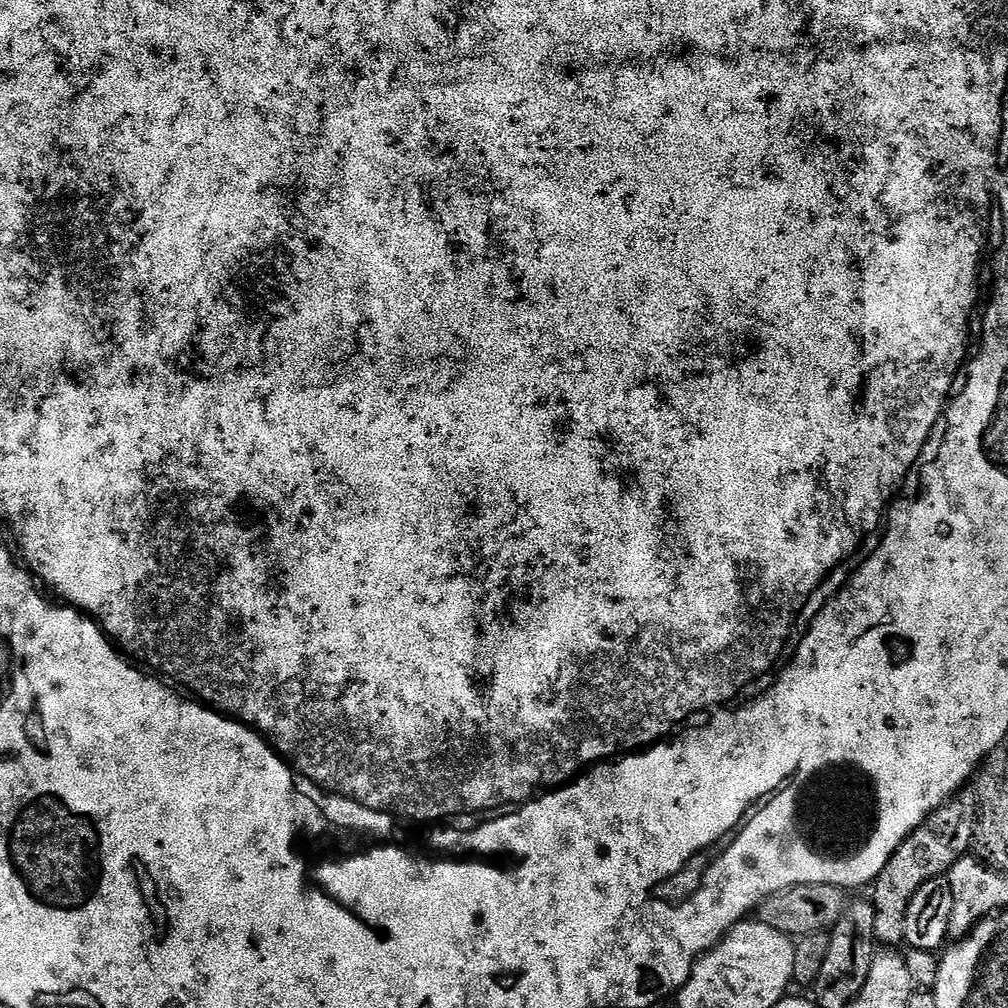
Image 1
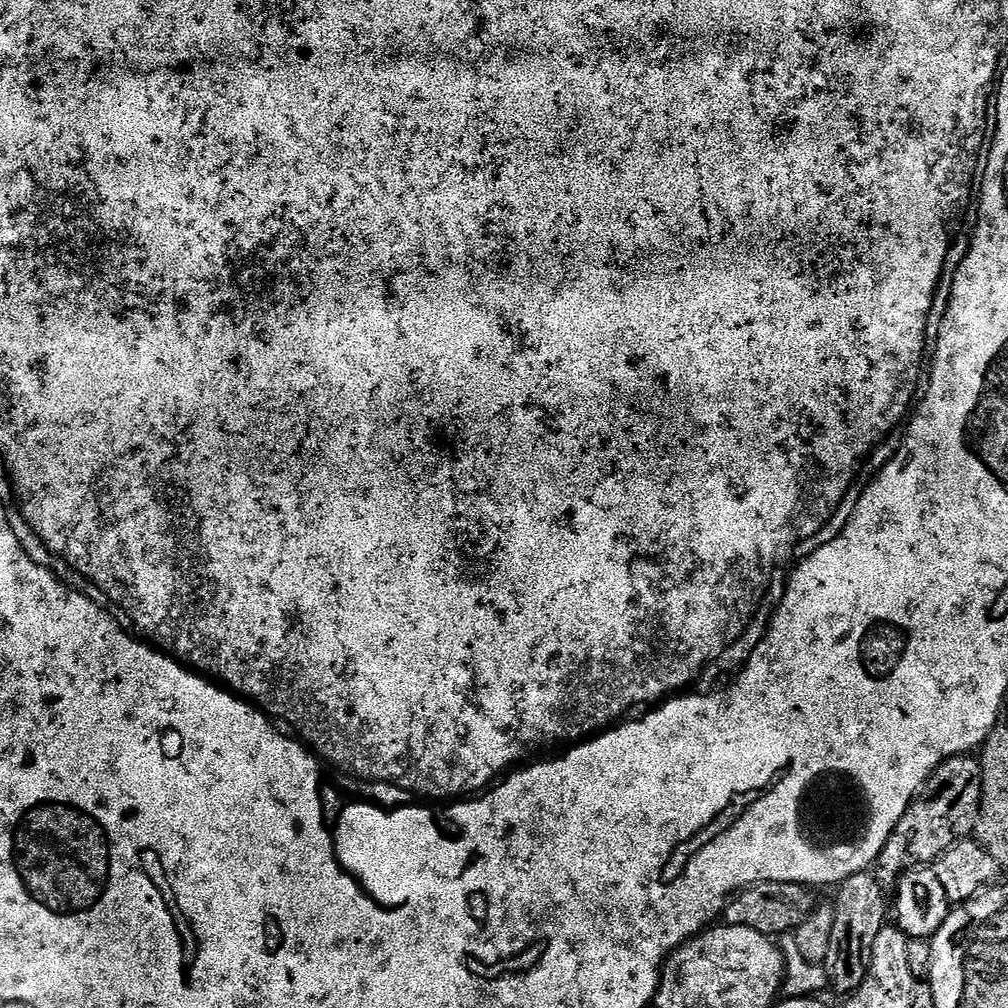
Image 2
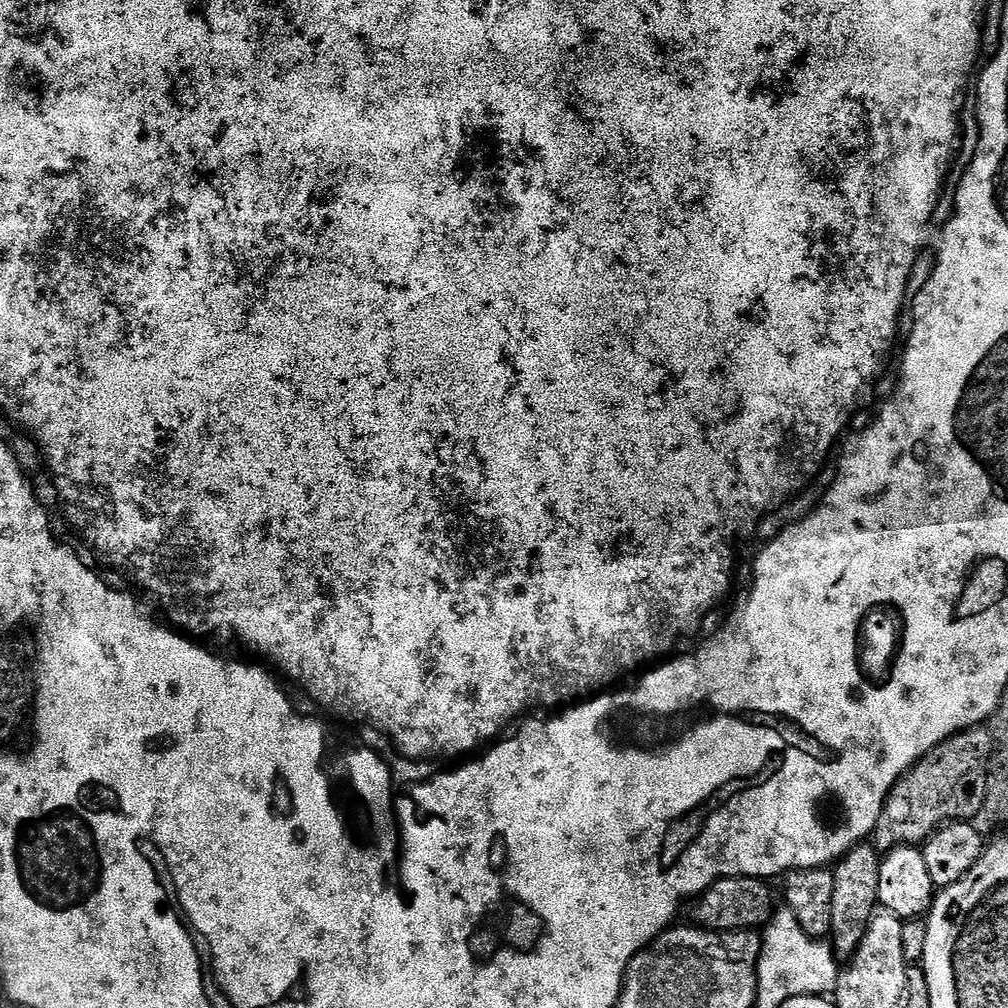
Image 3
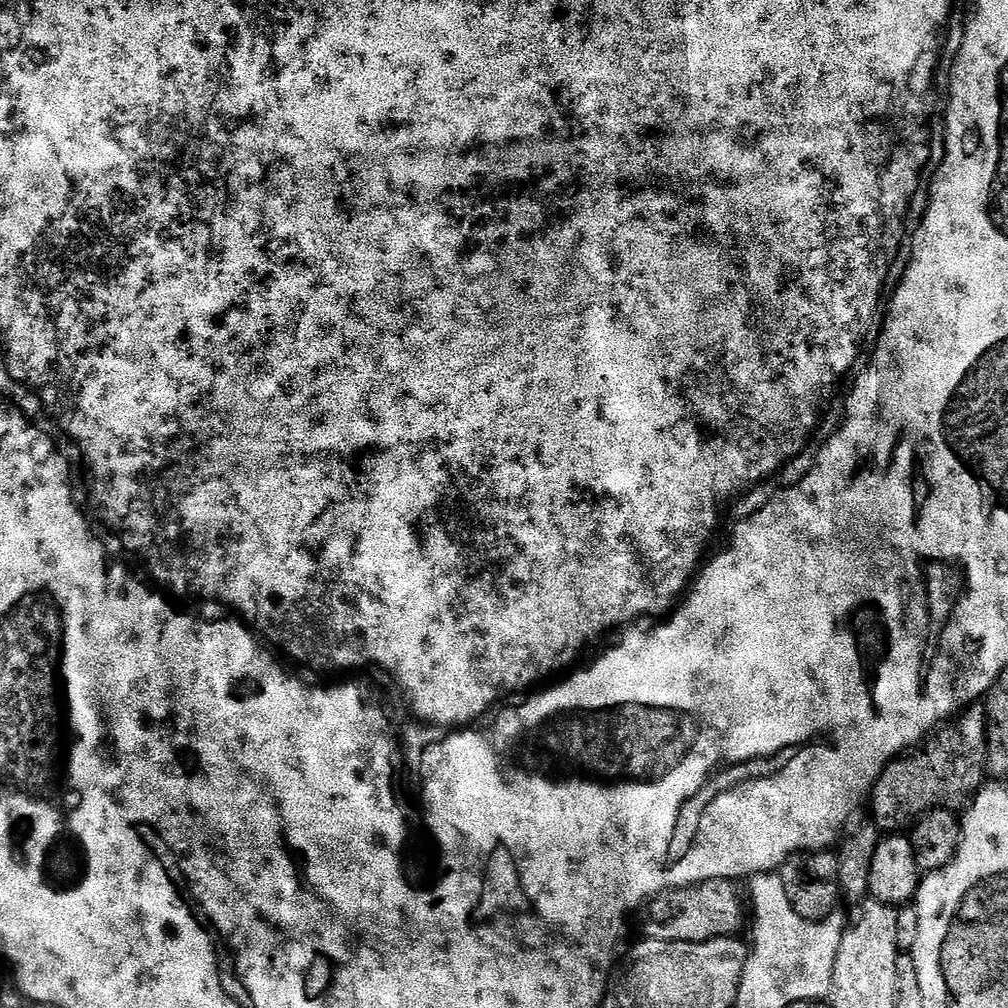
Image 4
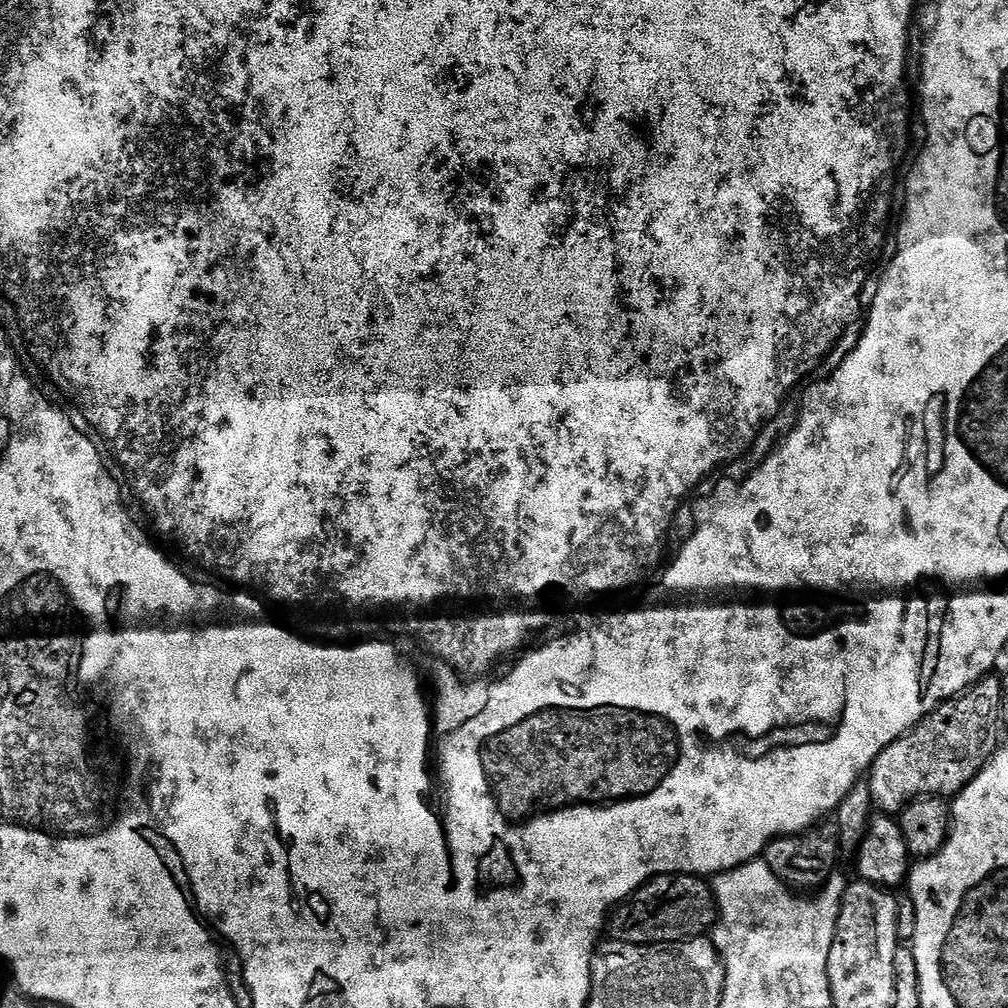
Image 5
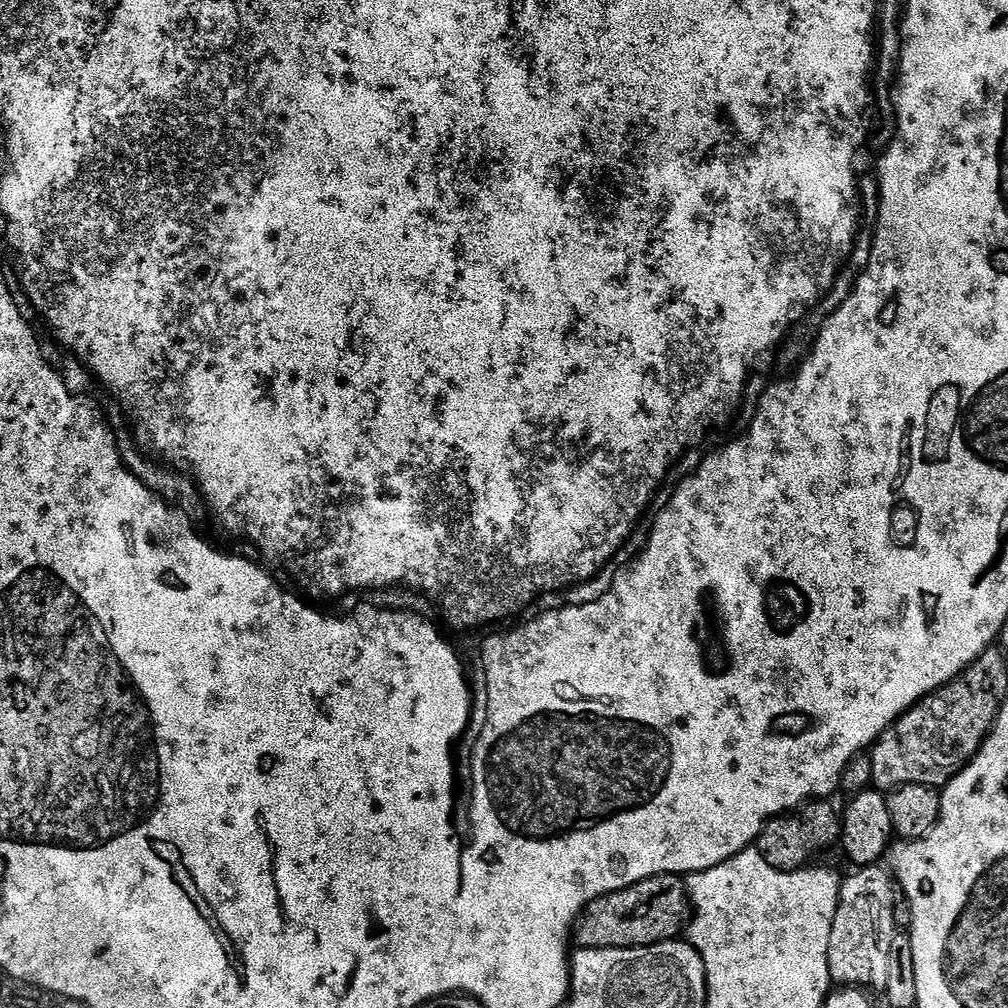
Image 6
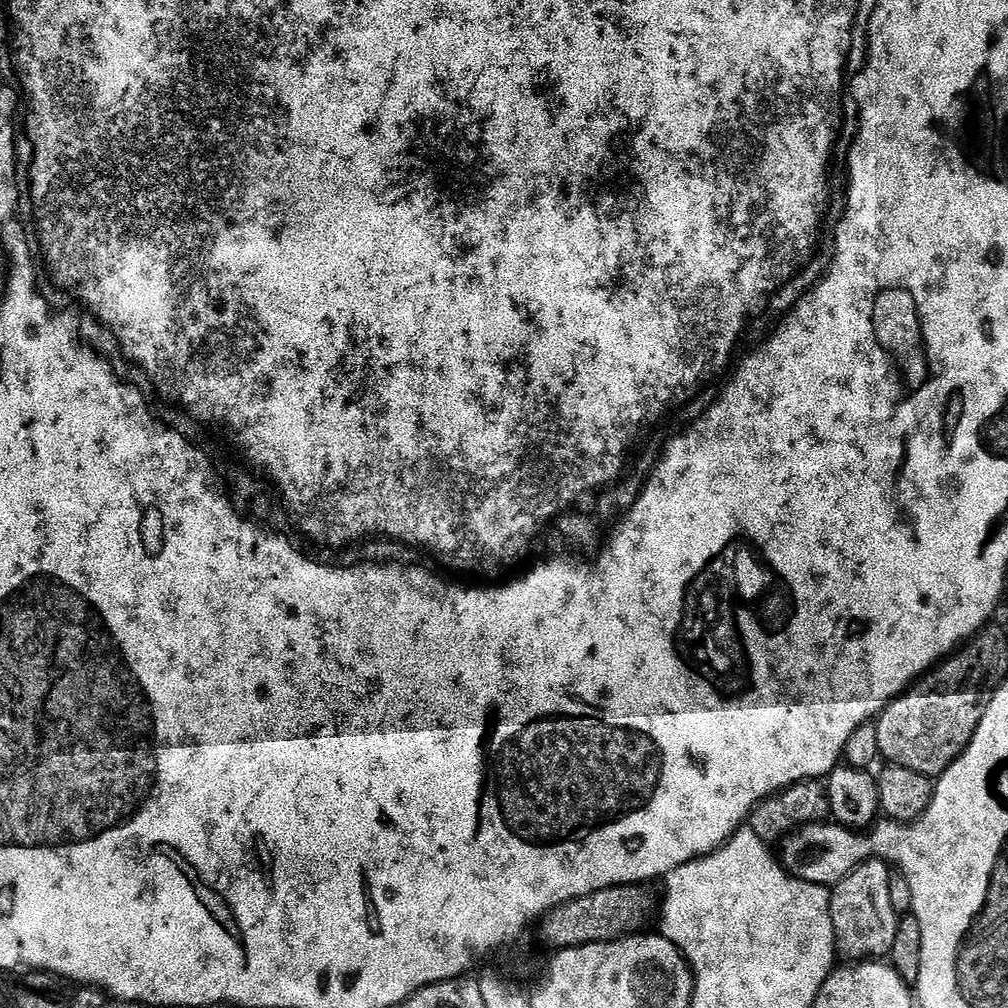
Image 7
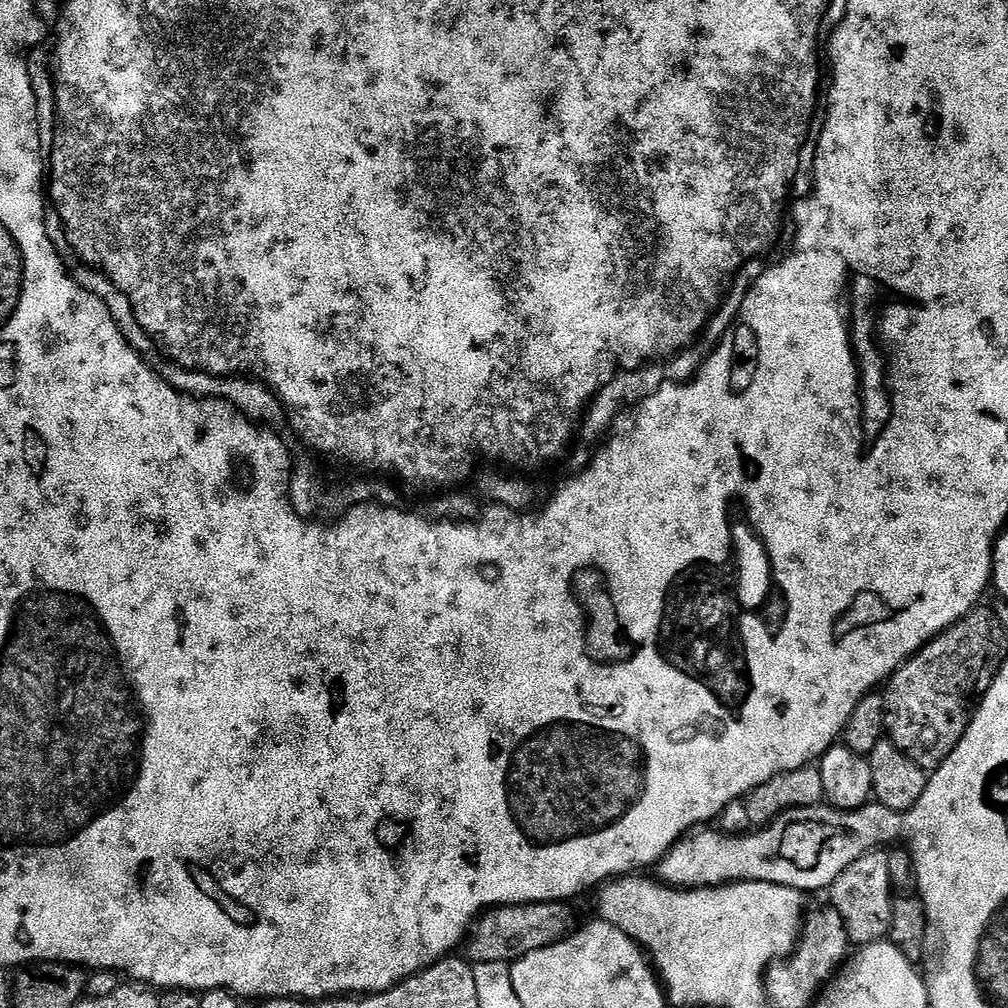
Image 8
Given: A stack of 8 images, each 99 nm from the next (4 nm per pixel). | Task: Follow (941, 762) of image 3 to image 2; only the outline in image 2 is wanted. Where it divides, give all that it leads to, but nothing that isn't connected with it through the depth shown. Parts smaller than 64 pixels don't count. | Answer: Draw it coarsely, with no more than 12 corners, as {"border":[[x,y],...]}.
{"border":[[943,760],[876,860],[881,885],[976,831],[982,770]]}

